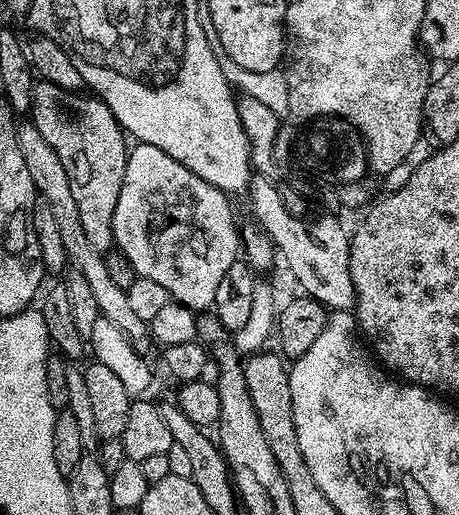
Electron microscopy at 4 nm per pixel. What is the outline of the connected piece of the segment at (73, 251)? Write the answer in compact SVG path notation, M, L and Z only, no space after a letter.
M31 121L21 122L16 132L18 133L18 147L22 149L26 169L34 181L39 198L45 199L50 205L50 213L54 213L54 221L58 224L58 234L62 237L62 245L66 245L68 262L86 277L94 293L94 301L98 301L103 318L113 319L123 329L125 335L133 340L141 341L140 339L144 338L147 340L150 335L149 324L143 323L134 314L128 292L114 285L114 280L110 278L110 273L104 264L104 255L98 249L94 249L94 245L90 245L86 232L82 230L82 220L78 217L78 204L75 203L74 193L70 189L70 177L66 177L66 169L62 166L62 161L58 161L58 153L50 149L46 137L38 133L38 129Z

